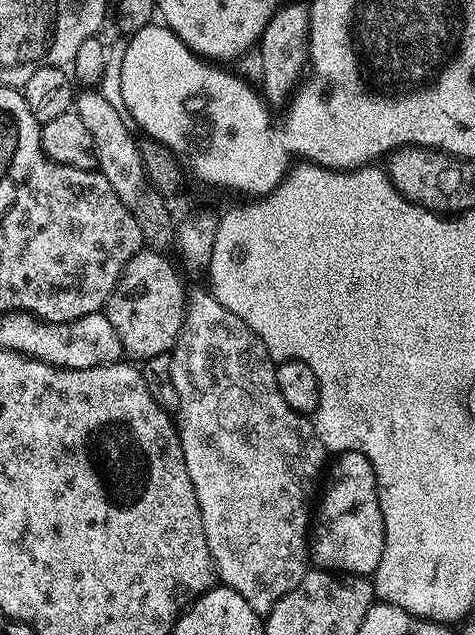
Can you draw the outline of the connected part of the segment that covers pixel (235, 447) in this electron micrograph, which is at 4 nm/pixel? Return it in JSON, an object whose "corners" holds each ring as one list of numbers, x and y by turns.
{"corners":[[206,289,190,291,187,311,183,317,183,327,170,355,173,384,177,387,179,397,177,411,179,443,185,456,185,468,189,468,189,480,193,480,193,488,197,492,197,504,201,508,205,540,209,544,211,559,215,562,218,581,229,589,236,590,247,601,249,608,265,616,275,607,275,602,281,600,281,596,285,596,290,590,297,588,297,584,301,584,301,580,309,569,309,527,313,522,311,493,315,490,315,481,318,480,319,473,322,470,324,473,325,470,323,441,315,435,314,421,308,415,298,414,296,410,289,408,289,404,285,404,285,396,281,396,281,388,277,388,276,363,272,362,263,341,240,318,233,316,233,312,224,308]]}

